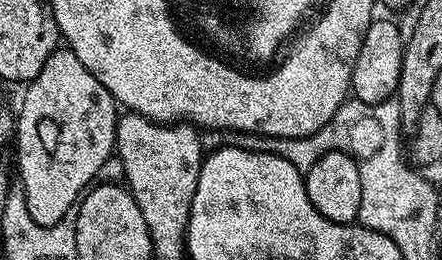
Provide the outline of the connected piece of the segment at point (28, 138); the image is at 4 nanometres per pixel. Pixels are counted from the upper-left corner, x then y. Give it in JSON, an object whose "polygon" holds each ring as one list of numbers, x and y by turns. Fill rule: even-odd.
{"polygon":[[68,48,54,50,47,64,43,64,40,76,24,90,25,99,17,118,17,166,25,185,24,209,39,225,54,226,70,217,79,199,90,189,92,178,104,168,109,157,114,157,119,103,95,76,91,76,91,72,87,72,87,68,83,68,83,60]]}

